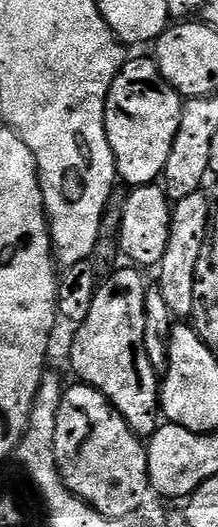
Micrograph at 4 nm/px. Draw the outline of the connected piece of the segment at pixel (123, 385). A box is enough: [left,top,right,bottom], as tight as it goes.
[70,267,160,438]

